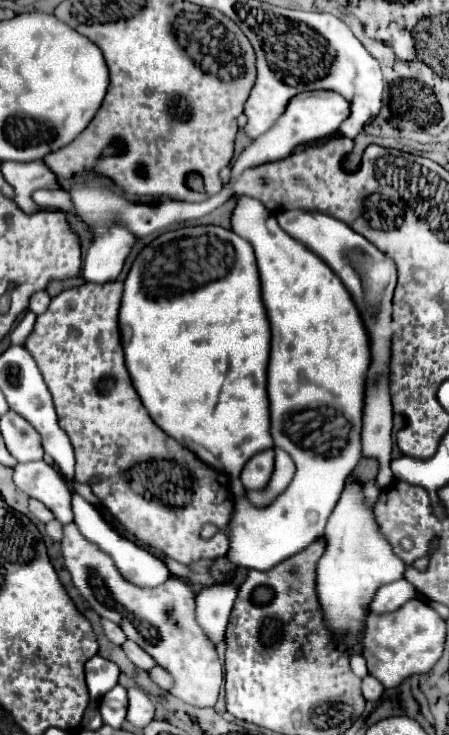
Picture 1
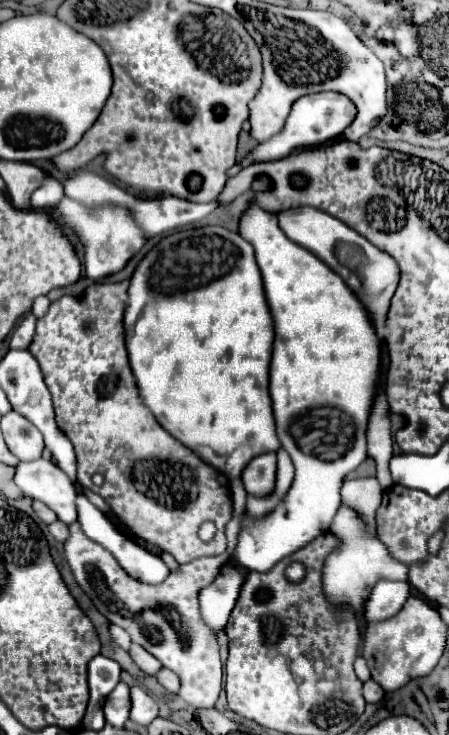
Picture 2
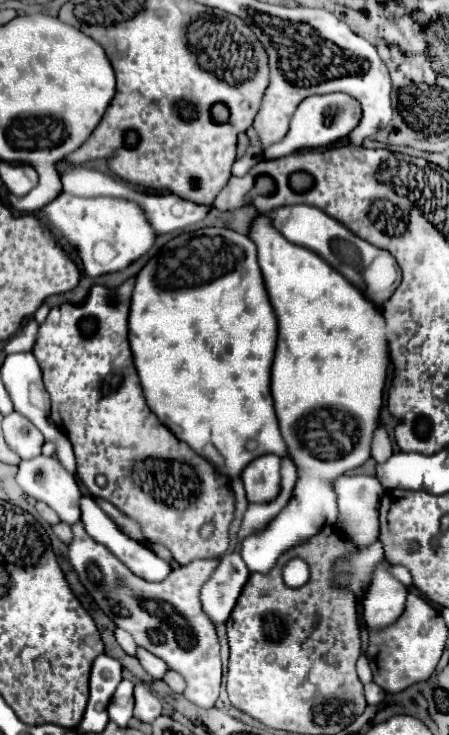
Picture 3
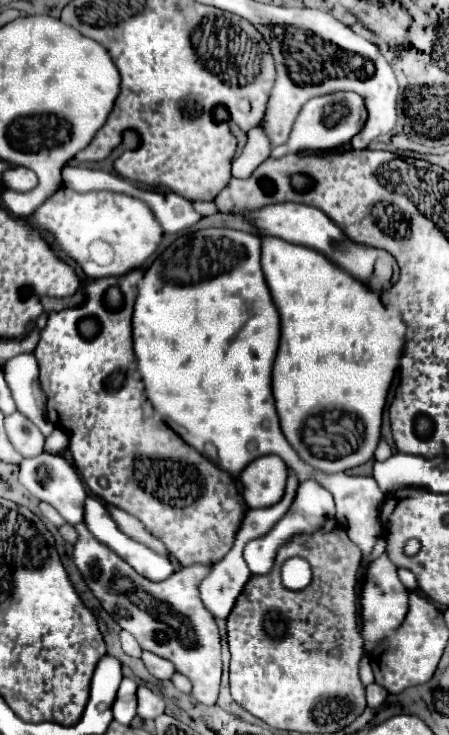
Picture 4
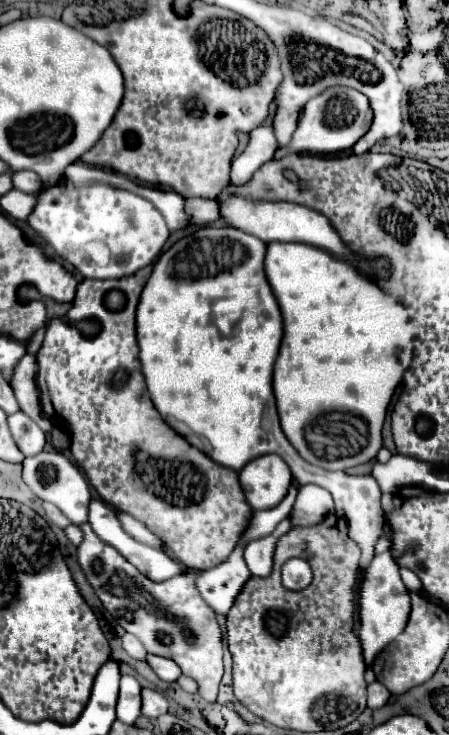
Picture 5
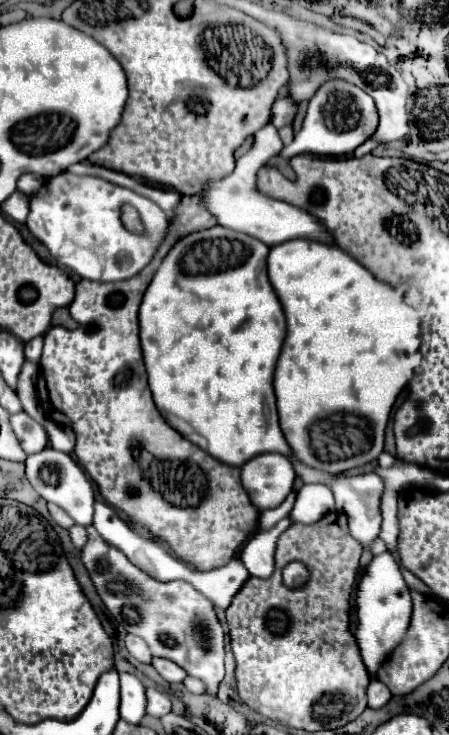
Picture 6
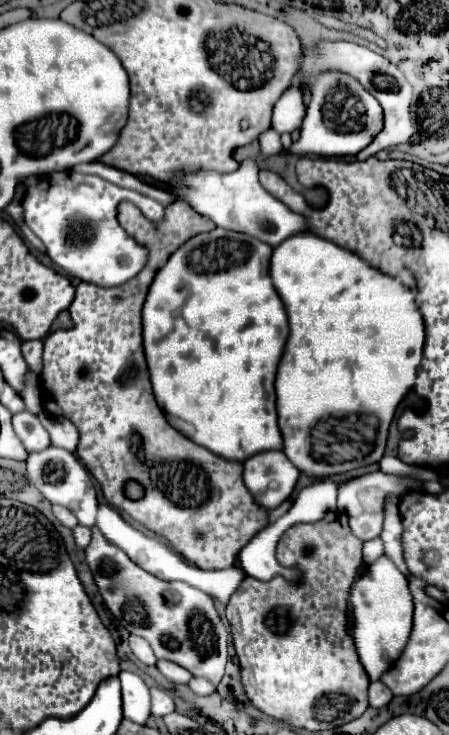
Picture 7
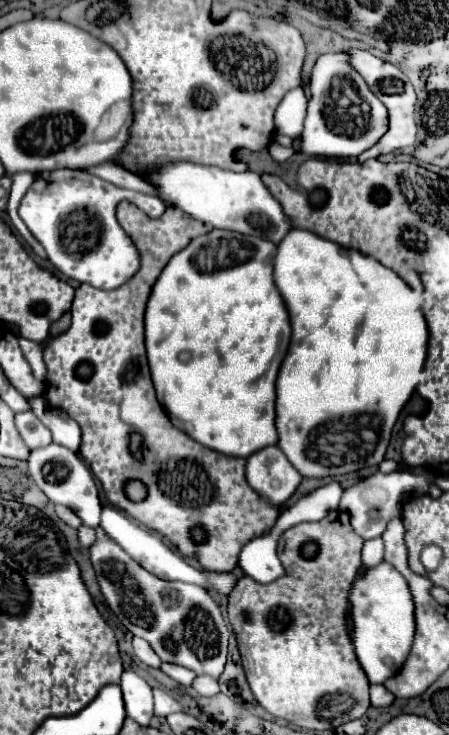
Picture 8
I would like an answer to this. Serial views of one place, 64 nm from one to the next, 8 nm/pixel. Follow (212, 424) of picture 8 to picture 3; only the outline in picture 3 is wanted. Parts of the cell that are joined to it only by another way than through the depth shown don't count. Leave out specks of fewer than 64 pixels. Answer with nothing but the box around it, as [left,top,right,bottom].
[128,228,382,546]

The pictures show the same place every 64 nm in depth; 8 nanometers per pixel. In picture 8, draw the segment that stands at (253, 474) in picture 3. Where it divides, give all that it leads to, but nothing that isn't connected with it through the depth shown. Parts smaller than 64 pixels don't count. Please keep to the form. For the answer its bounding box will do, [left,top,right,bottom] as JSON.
[246,446,302,506]

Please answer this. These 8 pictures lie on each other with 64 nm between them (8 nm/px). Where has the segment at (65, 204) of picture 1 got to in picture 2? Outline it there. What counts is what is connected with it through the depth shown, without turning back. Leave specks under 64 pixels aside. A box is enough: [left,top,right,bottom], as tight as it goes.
[34,176,64,210]

